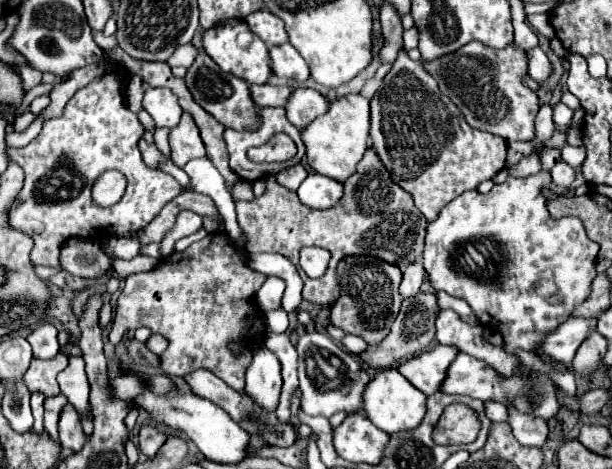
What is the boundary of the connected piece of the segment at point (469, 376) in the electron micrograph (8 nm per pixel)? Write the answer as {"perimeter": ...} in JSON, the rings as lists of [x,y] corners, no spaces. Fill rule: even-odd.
{"perimeter":[[[459,353],[447,371],[447,379],[441,385],[441,391],[449,393],[449,395],[459,393],[459,395],[469,395],[469,397],[483,399],[483,401],[497,401],[503,405],[511,405],[517,411],[527,413],[531,417],[541,417],[545,421],[553,419],[559,413],[559,409],[563,407],[561,401],[557,399],[557,391],[559,391],[557,383],[551,377],[547,377],[545,373],[537,373],[535,369],[525,367],[521,361],[519,361],[519,365],[521,365],[521,381],[517,379],[517,373],[513,373],[513,377],[501,377],[501,373],[497,373],[489,365],[483,365],[481,361]]]}

